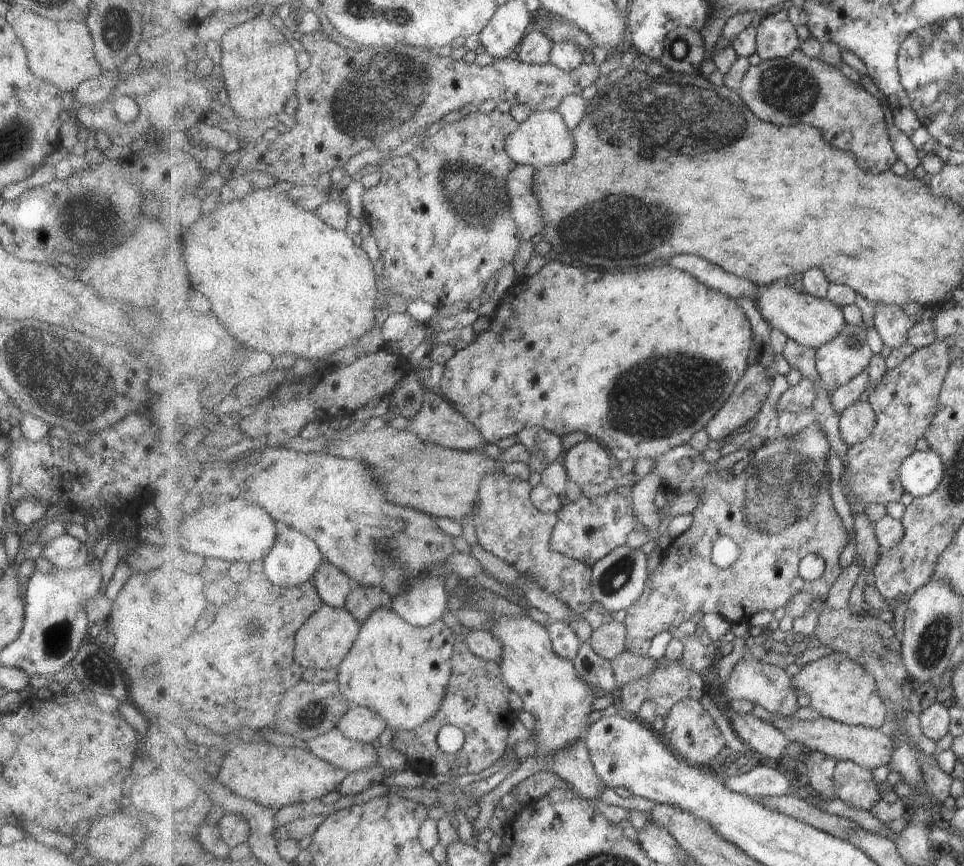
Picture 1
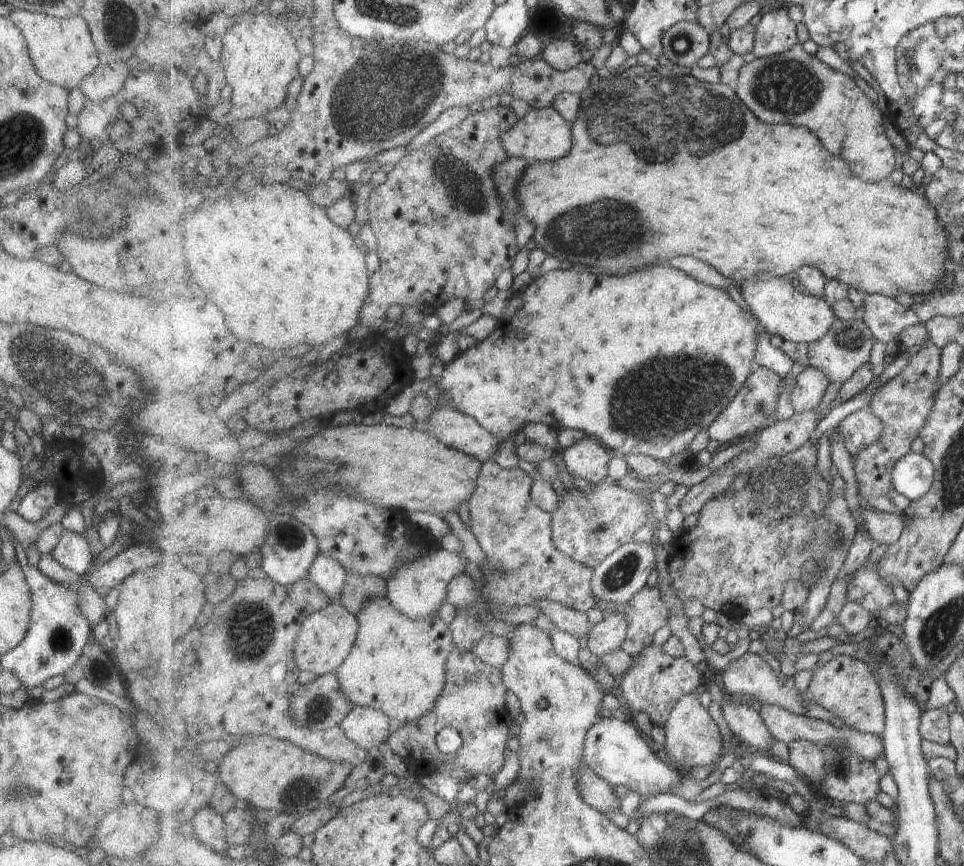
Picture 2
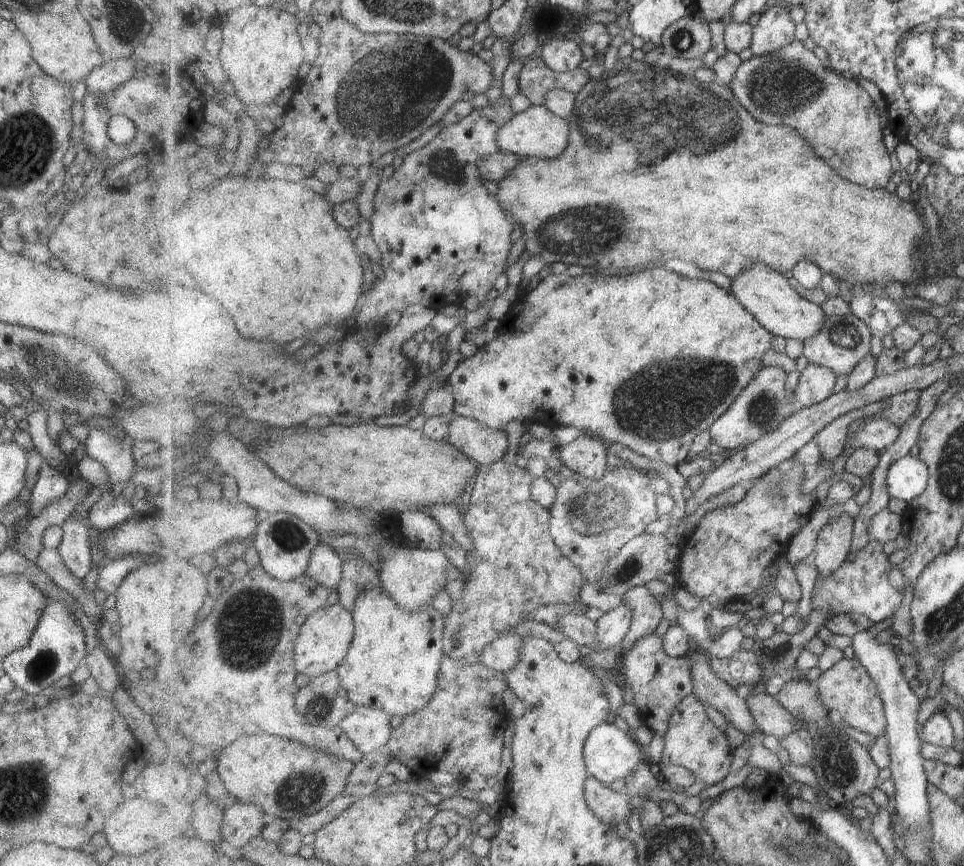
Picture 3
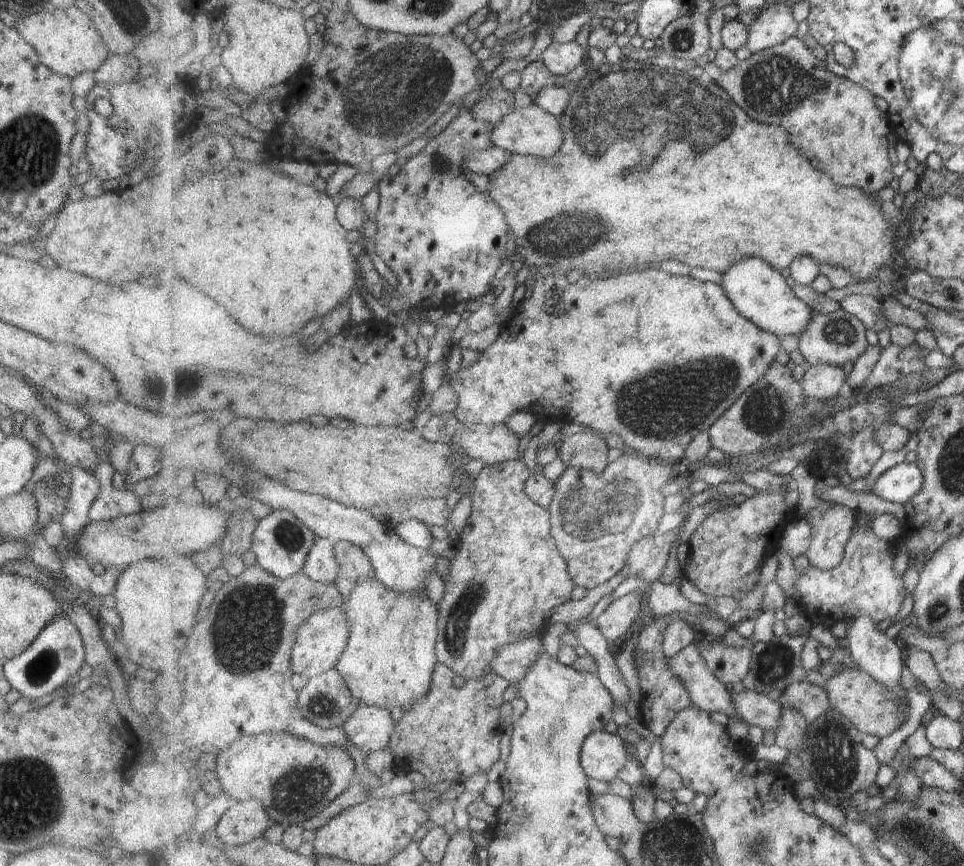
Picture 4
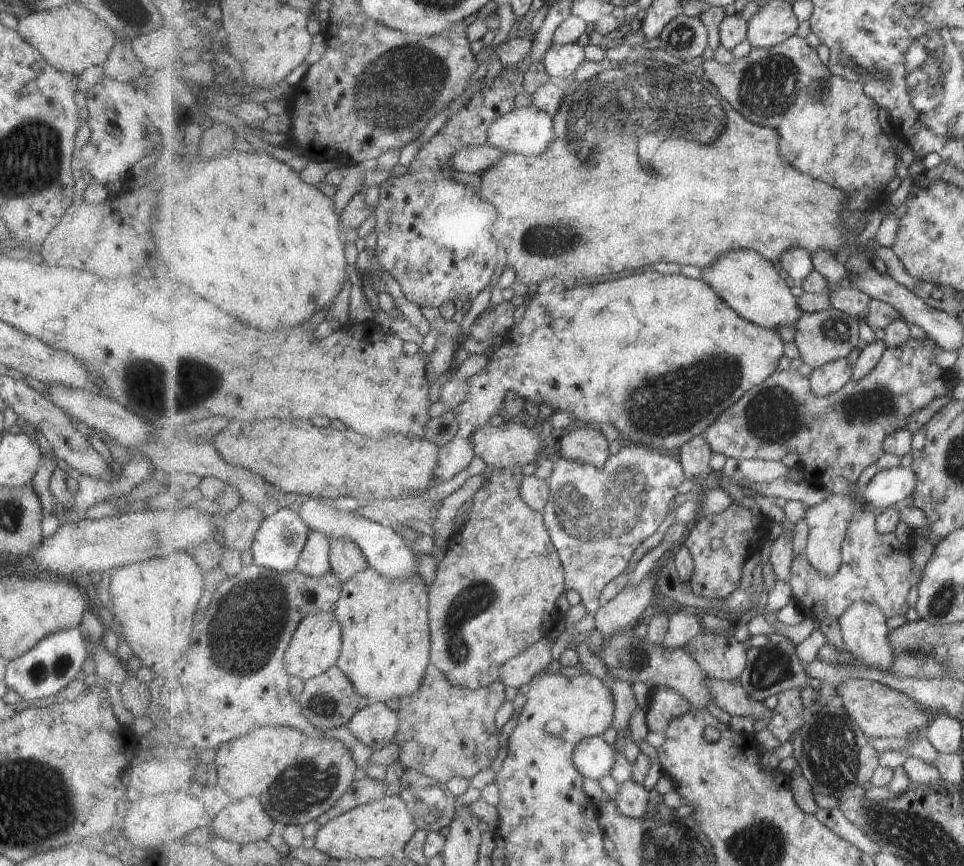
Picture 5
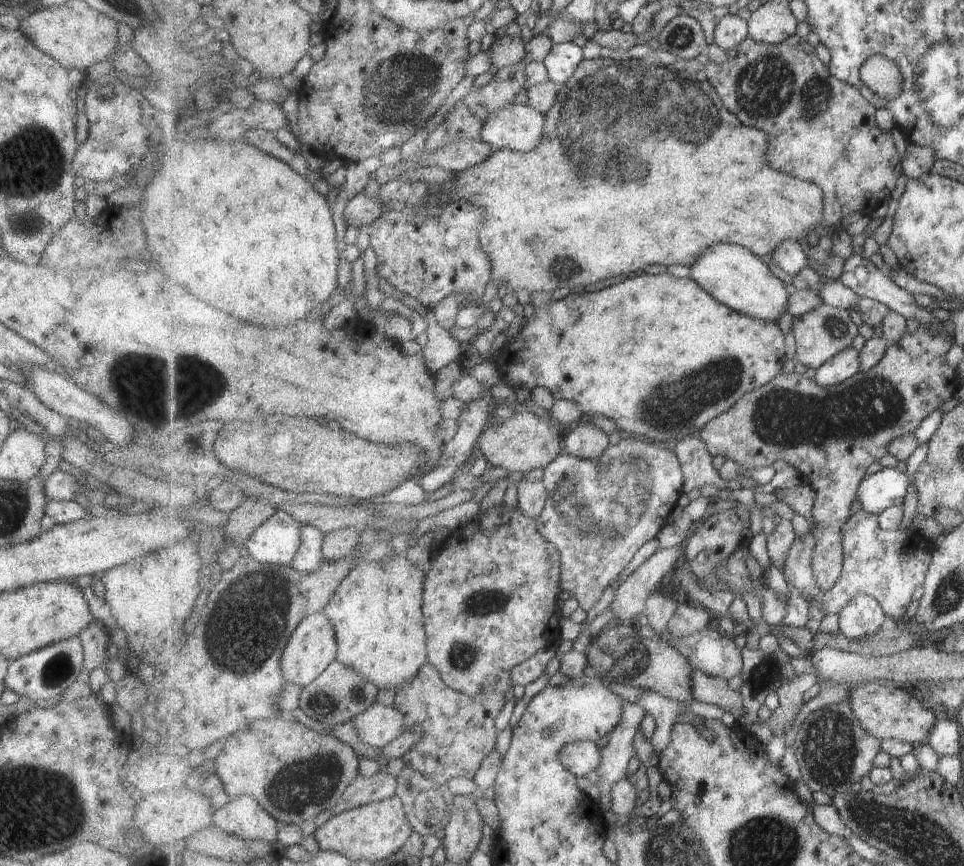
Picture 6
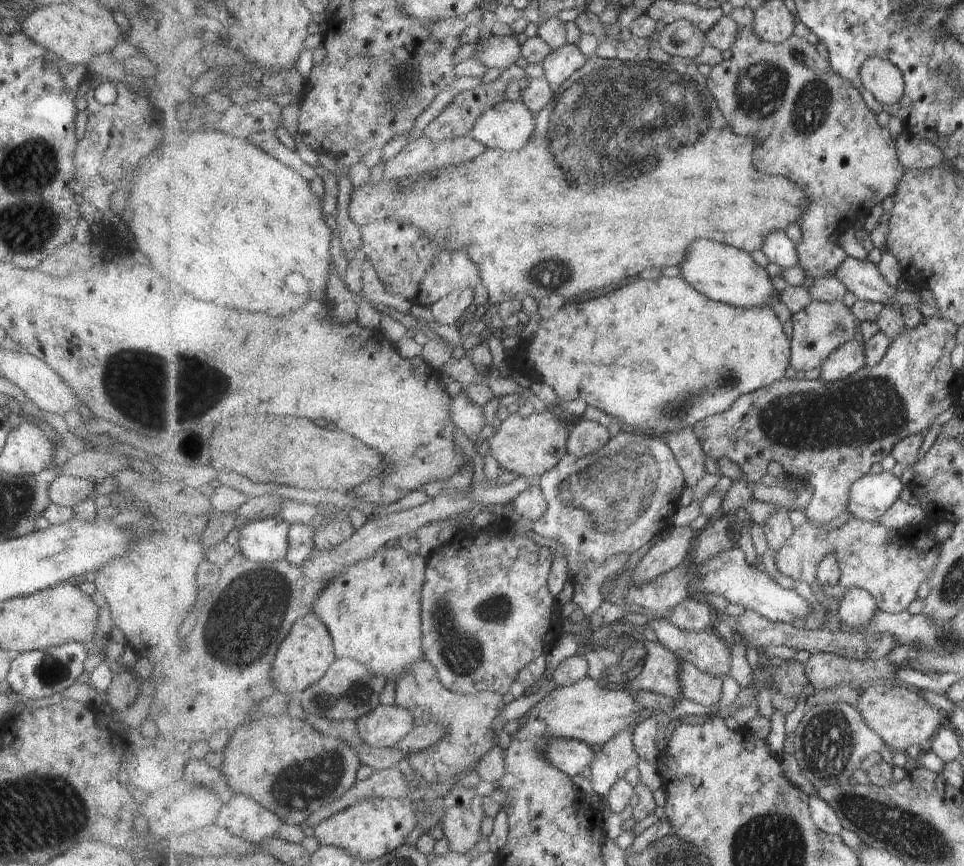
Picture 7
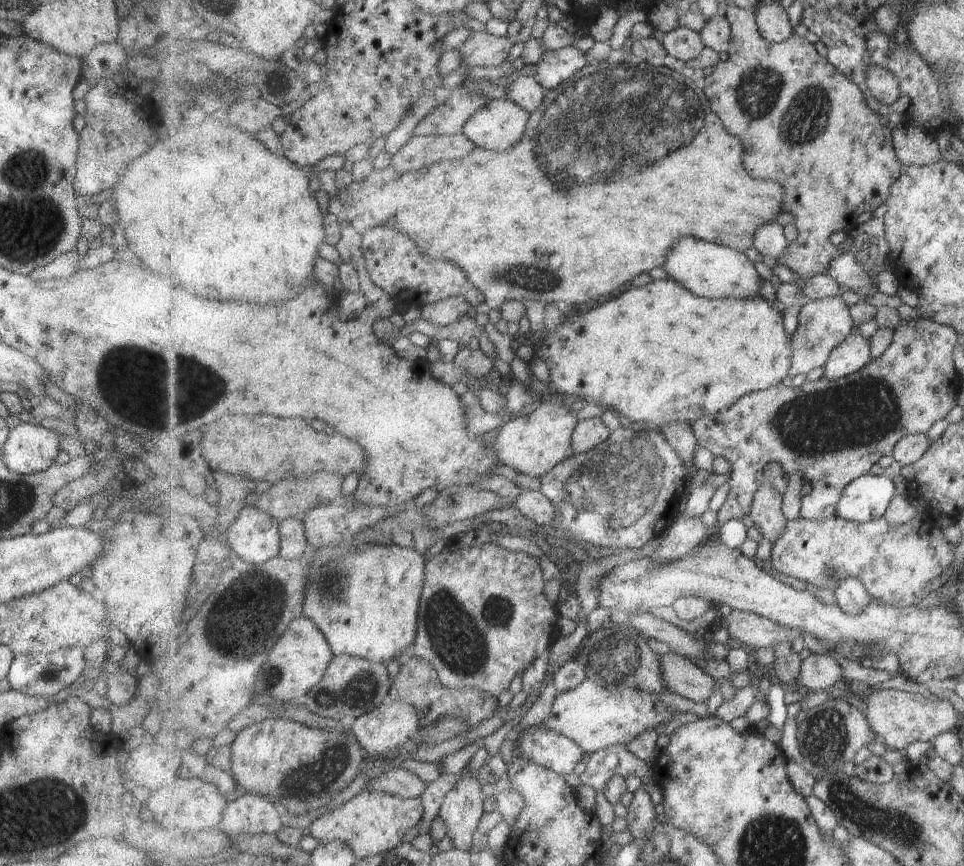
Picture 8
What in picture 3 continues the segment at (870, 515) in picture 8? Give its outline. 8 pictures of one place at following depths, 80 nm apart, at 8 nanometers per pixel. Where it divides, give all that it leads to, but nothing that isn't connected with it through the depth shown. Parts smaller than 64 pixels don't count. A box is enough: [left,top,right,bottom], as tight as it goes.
[886,454,929,504]

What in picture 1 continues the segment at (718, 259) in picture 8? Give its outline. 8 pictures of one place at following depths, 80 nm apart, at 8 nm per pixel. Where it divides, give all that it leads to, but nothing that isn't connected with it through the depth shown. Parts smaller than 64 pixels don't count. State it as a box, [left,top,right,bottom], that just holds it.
[754,281,847,349]

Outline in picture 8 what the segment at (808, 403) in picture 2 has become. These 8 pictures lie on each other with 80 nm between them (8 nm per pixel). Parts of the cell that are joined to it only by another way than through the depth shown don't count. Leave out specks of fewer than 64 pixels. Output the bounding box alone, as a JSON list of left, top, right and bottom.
[823,332,871,380]

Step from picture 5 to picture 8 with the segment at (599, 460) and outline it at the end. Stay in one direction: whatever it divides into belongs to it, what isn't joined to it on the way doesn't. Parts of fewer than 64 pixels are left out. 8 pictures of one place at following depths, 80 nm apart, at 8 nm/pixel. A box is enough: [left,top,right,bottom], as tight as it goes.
[572,417,612,455]

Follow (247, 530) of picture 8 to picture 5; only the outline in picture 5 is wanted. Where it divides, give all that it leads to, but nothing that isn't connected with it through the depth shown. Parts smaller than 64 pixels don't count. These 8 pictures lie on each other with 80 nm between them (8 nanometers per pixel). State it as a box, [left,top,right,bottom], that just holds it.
[250,508,312,573]

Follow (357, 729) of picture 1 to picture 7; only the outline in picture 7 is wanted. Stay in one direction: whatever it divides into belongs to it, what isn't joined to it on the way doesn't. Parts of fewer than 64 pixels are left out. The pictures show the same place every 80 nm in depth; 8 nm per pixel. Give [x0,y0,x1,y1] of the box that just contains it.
[358,705,414,749]

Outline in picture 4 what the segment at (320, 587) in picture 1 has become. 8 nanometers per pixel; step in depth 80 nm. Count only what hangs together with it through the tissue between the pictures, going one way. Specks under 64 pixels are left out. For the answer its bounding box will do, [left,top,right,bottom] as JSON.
[303,536,338,583]

